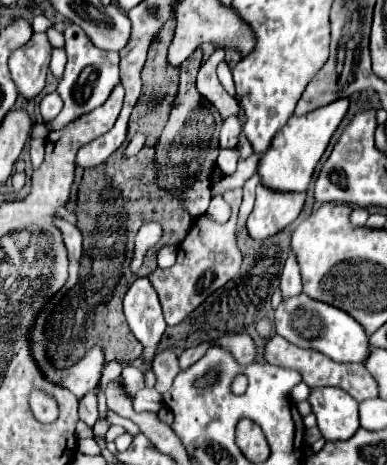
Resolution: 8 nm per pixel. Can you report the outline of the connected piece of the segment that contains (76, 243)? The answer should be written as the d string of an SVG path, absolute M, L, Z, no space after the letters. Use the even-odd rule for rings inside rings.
M58 221L58 229L62 231L64 235L64 243L66 243L66 249L68 249L68 255L70 255L70 279L72 281L72 287L78 285L80 281L80 259L82 259L82 233L76 225L68 223L68 221Z

